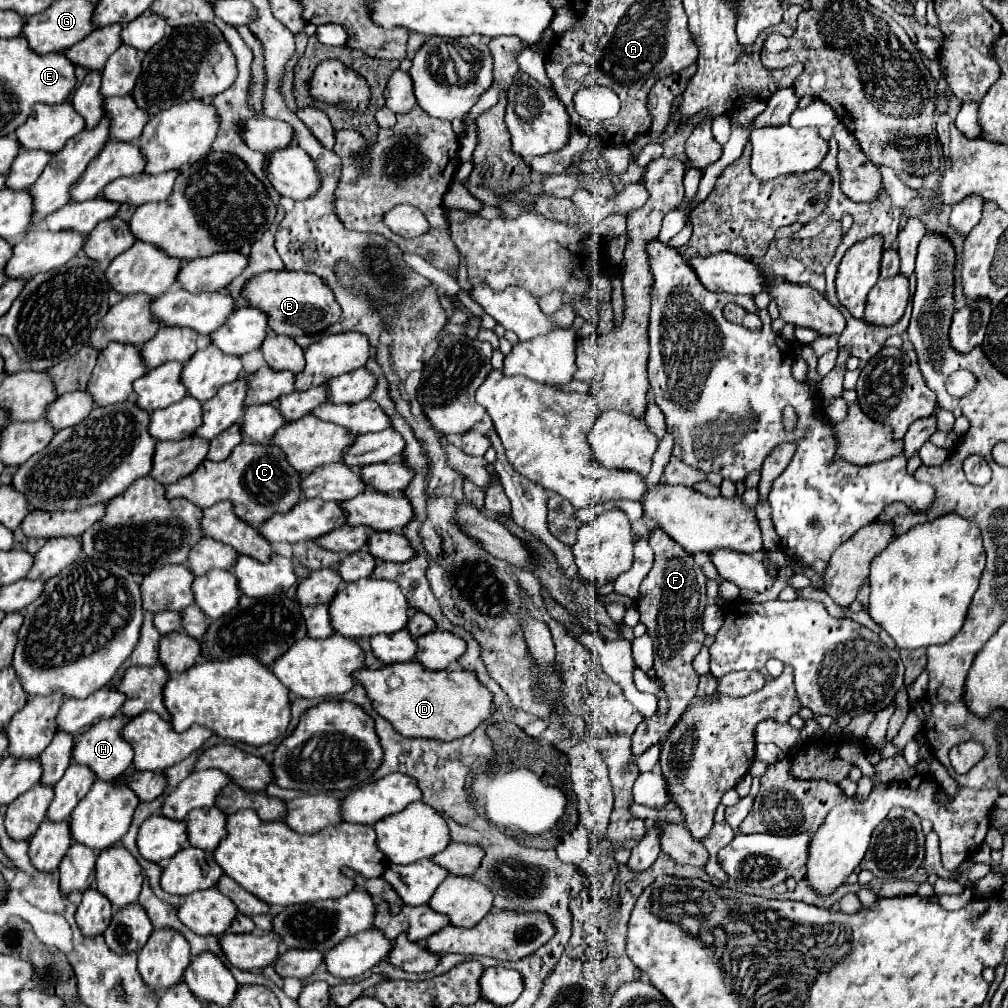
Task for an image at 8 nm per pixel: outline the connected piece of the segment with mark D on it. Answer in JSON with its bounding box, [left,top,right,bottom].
[354,660,494,742]

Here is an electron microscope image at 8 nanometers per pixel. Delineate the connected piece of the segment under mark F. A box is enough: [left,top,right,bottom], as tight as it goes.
[632,528,706,756]

